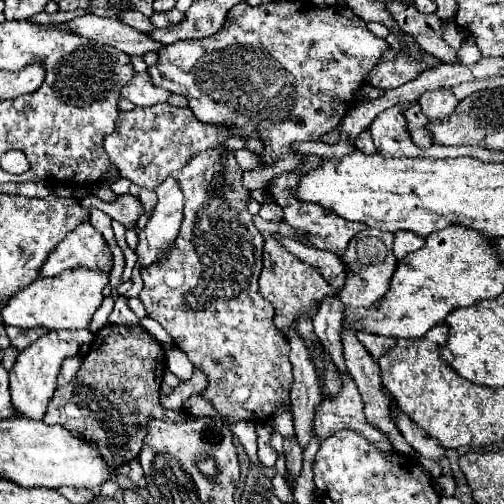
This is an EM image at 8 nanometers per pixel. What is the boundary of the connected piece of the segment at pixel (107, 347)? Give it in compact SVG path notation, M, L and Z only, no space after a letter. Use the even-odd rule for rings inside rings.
M107 324L95 334L75 378L67 386L55 390L43 422L69 426L81 436L95 440L107 460L119 468L121 464L137 458L151 420L185 422L197 418L185 408L169 410L159 404L163 370L165 352L151 334L147 334L141 326Z

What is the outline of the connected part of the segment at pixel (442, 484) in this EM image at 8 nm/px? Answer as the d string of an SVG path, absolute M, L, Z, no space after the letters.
M442 475L435 480L441 495L451 497L455 493L456 481L452 476Z

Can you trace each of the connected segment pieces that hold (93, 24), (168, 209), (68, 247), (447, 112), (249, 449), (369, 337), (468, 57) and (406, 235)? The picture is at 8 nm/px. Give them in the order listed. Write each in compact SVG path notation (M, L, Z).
M85 14L73 18L69 24L59 24L59 26L71 28L77 34L97 40L99 44L109 44L113 48L119 48L131 56L145 56L147 52L159 52L163 48L163 44L155 42L153 38L137 32L135 28L115 18L99 18L95 14Z
M167 178L155 192L159 202L153 208L147 226L139 232L137 244L137 256L145 268L151 266L159 252L175 240L183 220L183 192L179 184L173 178Z
M89 222L75 228L75 232L71 232L67 240L55 248L55 252L51 252L47 264L43 264L41 276L57 276L71 268L89 268L107 274L113 270L113 254L109 244Z
M443 88L435 92L425 92L419 98L419 104L427 120L447 120L455 110L455 104L459 104L459 100L453 96L453 92Z
M239 422L231 426L233 434L239 438L239 442L245 446L245 452L249 454L250 462L258 464L257 455L257 432L255 432L255 424L253 422Z
M357 332L357 338L363 342L363 346L371 352L371 356L375 360L379 360L387 350L397 346L397 340L391 336L379 336L379 334L371 334L371 332Z
M465 40L461 44L461 48L457 50L457 56L459 56L459 62L463 62L463 64L475 64L477 60L481 60L481 52L475 46L475 42L471 42L471 40Z
M403 230L403 232L397 232L395 234L395 244L393 244L393 254L397 260L405 258L409 252L415 252L419 250L421 246L425 244L425 238L411 232L411 230Z

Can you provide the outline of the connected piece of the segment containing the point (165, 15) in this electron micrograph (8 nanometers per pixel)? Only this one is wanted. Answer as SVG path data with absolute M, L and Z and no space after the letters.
M173 8L171 12L155 12L151 16L151 22L155 24L155 28L169 28L175 24L181 24L185 20L185 14L179 12L177 8Z

